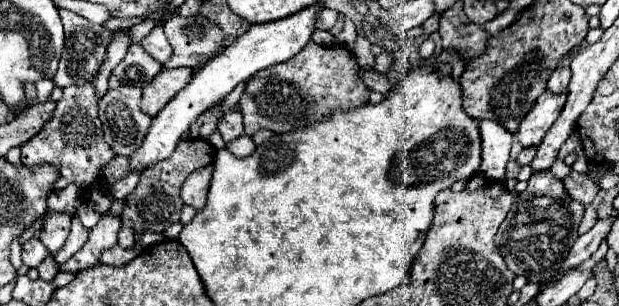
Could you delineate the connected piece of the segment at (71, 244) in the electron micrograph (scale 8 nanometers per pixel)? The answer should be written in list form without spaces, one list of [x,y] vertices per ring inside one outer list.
[[[73,215],[71,233],[69,233],[69,237],[67,237],[67,241],[65,241],[63,249],[59,249],[57,253],[53,253],[51,257],[53,257],[57,263],[65,263],[69,257],[73,257],[73,255],[83,247],[83,243],[87,241],[87,235],[89,235],[89,231],[81,225],[79,217],[77,217],[77,215]]]

